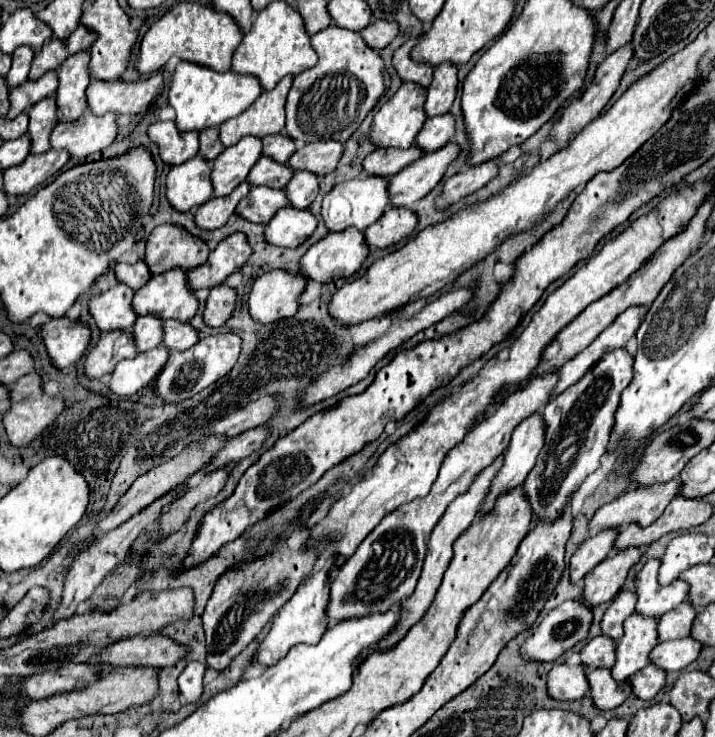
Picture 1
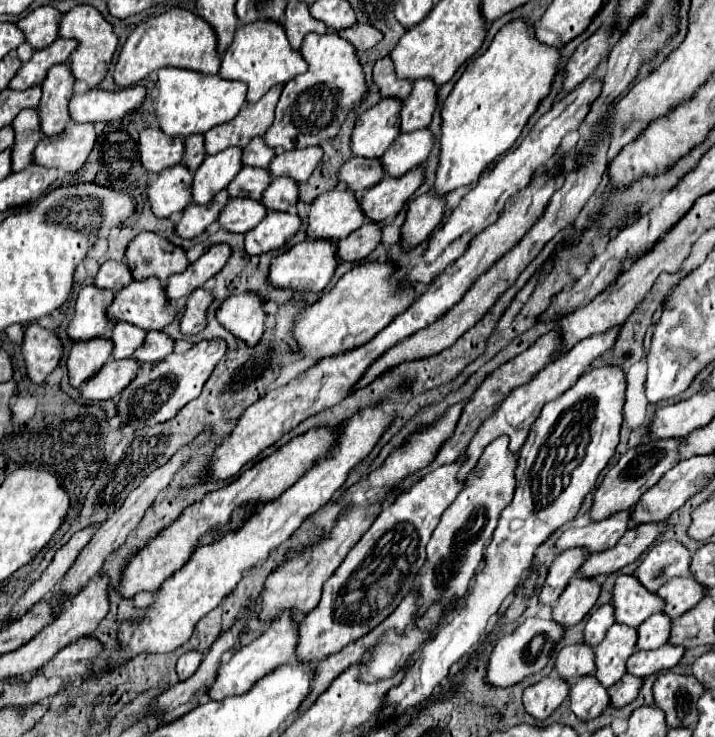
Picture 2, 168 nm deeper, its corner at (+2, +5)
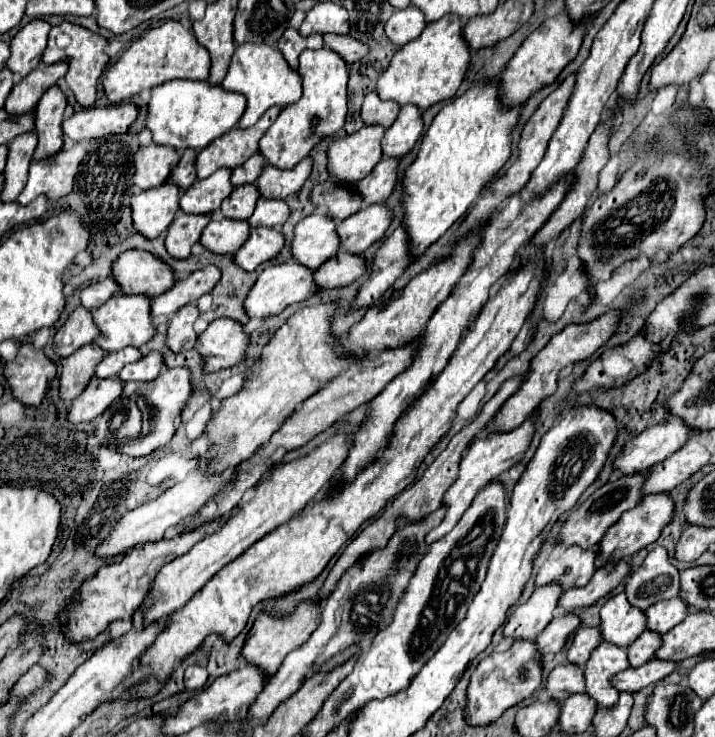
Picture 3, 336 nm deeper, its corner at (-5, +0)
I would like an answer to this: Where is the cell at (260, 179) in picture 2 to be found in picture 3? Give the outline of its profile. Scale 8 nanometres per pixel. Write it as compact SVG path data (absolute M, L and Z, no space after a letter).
M246 183L236 187L230 197L226 197L226 201L222 203L222 213L224 217L230 219L248 219L256 207L256 201L260 199L258 187L254 183Z

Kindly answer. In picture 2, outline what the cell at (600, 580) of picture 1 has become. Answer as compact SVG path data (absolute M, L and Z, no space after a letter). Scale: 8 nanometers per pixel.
M575 576L567 584L567 588L559 596L559 600L555 602L551 620L557 622L559 626L563 626L565 630L579 624L587 616L587 612L595 606L595 602L599 598L599 590L601 590L601 584L597 580L593 580L593 578L587 580L587 578Z

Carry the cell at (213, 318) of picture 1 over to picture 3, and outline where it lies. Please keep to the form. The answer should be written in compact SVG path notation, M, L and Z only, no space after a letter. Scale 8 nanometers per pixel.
M186 305L170 319L168 347L172 351L186 351L196 345L198 333L194 331L194 321L198 317L200 317L200 309L196 305Z

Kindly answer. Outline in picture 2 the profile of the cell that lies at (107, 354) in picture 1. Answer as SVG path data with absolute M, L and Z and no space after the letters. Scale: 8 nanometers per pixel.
M103 338L75 342L67 358L69 384L73 388L79 388L83 382L95 376L95 372L99 372L99 368L111 360L111 350L113 350L113 342Z

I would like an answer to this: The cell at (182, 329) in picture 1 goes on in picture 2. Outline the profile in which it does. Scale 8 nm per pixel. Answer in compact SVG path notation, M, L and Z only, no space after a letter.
M147 332L143 346L137 348L131 358L135 358L141 364L147 364L147 362L155 364L155 362L163 360L165 356L169 356L171 352L173 352L173 340L167 334L163 334L163 332Z

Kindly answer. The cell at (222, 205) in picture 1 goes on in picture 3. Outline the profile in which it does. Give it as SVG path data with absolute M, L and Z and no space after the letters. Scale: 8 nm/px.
M178 213L172 225L168 227L166 235L166 249L176 259L186 259L190 255L190 249L194 243L200 241L200 235L204 227L210 223L210 213L206 215L194 215Z

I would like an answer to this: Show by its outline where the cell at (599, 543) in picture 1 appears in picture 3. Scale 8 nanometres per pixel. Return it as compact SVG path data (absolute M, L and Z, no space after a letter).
M552 581L552 585L540 585L524 605L518 605L514 609L504 627L504 635L514 639L536 639L538 633L542 633L542 629L556 615L562 593L564 591L558 581Z

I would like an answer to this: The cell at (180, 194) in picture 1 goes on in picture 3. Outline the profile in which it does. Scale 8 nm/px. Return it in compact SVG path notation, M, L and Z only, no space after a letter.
M166 181L160 187L146 189L132 197L132 219L138 233L148 239L154 239L170 227L176 213L180 211L182 189Z

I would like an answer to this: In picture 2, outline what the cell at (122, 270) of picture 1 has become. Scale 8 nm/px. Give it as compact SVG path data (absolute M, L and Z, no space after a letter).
M109 260L109 262L101 264L101 268L99 268L97 276L95 276L95 286L107 288L107 290L113 290L113 292L119 292L119 290L123 290L131 280L133 280L133 276L131 276L131 272L127 270L125 262Z

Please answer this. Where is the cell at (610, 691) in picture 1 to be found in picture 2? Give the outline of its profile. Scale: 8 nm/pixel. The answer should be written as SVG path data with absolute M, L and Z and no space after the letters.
M583 676L571 686L569 702L579 720L593 720L609 706L609 694L595 676Z

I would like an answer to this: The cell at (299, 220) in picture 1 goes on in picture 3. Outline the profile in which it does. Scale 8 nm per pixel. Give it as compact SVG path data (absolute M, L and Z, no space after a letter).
M274 227L252 229L248 241L236 251L236 263L244 271L254 271L258 265L274 259L284 247L284 235Z

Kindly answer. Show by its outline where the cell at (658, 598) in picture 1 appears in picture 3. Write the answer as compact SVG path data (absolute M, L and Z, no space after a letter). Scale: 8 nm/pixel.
M618 593L610 597L602 609L602 637L614 645L628 647L638 639L642 631L646 631L646 613L626 599L626 593Z

